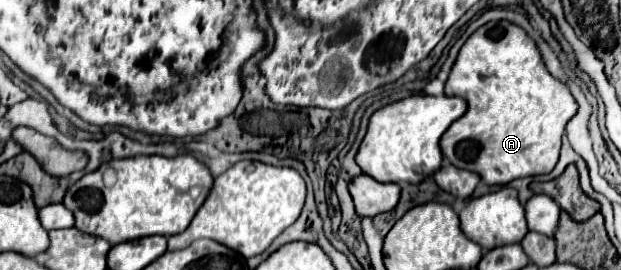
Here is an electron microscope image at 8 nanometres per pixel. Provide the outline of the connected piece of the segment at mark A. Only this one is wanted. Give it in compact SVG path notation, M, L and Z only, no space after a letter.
M510 21L486 23L468 37L446 81L446 93L462 95L468 101L468 111L452 123L444 133L444 139L440 139L442 153L452 165L478 173L488 185L506 185L520 177L550 173L560 157L564 127L578 111L570 87L550 75L534 39Z

